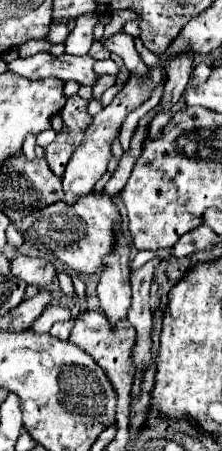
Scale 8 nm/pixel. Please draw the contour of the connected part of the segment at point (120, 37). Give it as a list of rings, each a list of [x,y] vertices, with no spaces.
[[[120,31],[120,33],[114,33],[110,39],[102,39],[102,45],[110,53],[116,53],[118,57],[122,57],[130,75],[142,75],[142,77],[150,75],[150,69],[144,65],[144,61],[140,59],[140,55],[134,47],[134,37],[132,35]]]

